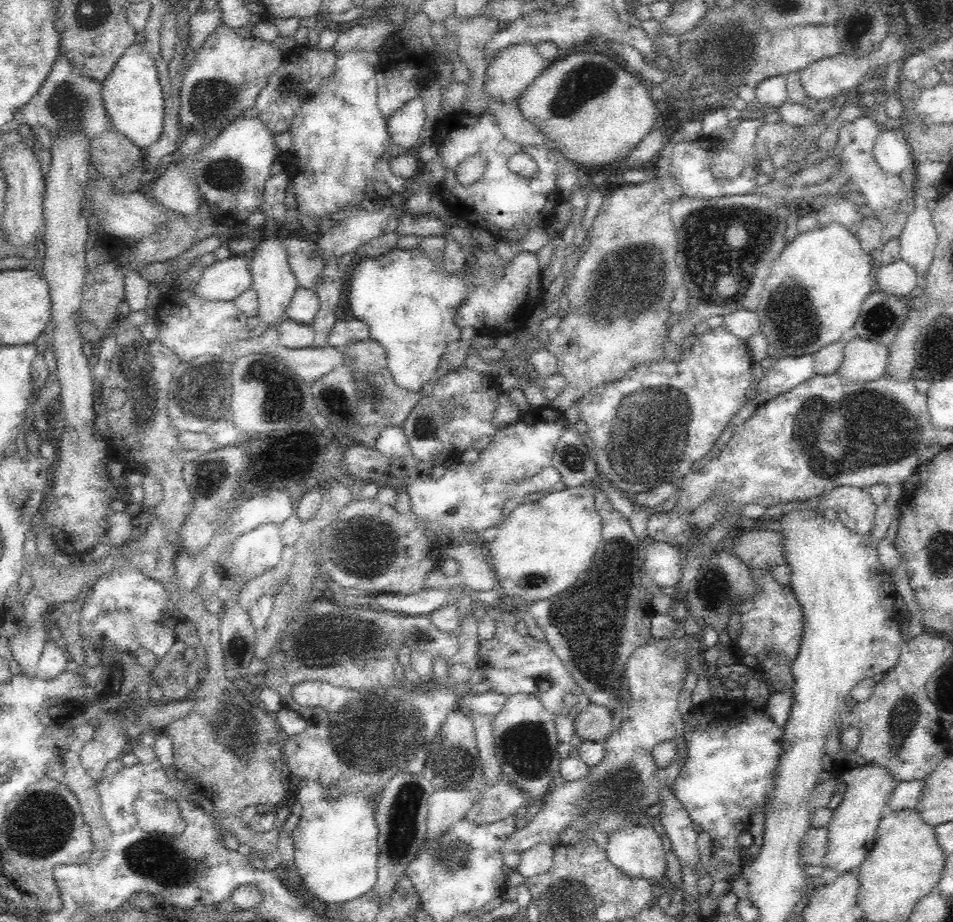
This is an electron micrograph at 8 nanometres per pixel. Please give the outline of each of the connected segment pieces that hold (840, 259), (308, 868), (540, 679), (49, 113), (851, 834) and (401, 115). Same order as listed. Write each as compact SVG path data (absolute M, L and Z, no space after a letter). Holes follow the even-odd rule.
M816 226L814 230L796 236L796 240L790 242L780 258L776 258L776 262L772 264L770 276L764 286L764 296L760 298L760 332L768 338L770 358L806 354L814 356L826 346L844 342L852 334L866 298L874 292L874 282L876 276L872 268L872 256L860 248L858 236L848 232L844 226Z
M302 782L298 792L298 802L304 808L300 816L298 828L292 832L294 838L294 862L296 870L316 900L326 904L346 906L346 902L354 902L356 898L364 898L370 890L374 890L378 882L378 826L376 826L376 808L374 800L366 800L360 794L342 794L340 798L328 800L328 792L318 782Z
M506 612L502 622L496 626L496 634L490 640L478 640L478 660L480 660L480 674L478 680L486 680L490 684L488 692L512 696L512 694L534 694L540 698L542 706L556 716L556 730L558 730L558 754L560 758L568 758L572 750L572 738L574 738L574 720L576 716L590 704L590 698L582 692L582 688L574 682L564 662L552 652L550 644L546 640L536 640L530 634L522 636L514 630L514 612ZM576 694L578 704L572 710L564 708L564 696Z
M60 54L60 58L54 62L54 68L50 72L50 76L46 78L46 82L42 84L40 92L20 110L16 110L14 114L16 124L20 124L22 128L28 126L30 130L44 130L44 138L56 136L60 130L66 130L68 126L76 124L82 132L88 134L90 142L94 138L100 138L100 134L108 132L110 128L110 118L106 114L104 108L104 98L102 98L102 84L96 82L94 78L84 78L78 70L74 70L74 66L68 62L68 58L64 54Z
M860 766L856 770L848 770L838 776L838 782L846 784L848 790L844 792L842 804L834 810L832 822L828 822L828 850L822 866L842 874L852 874L870 854L876 842L878 822L884 818L888 808L888 796L892 796L898 782L880 766Z
M412 98L412 102L406 102L396 114L392 114L388 118L388 134L390 134L390 144L398 144L402 146L406 152L412 146L418 146L420 140L420 132L426 120L424 114L424 100Z

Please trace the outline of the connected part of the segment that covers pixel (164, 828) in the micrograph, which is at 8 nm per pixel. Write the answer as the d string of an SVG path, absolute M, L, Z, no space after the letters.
M142 790L134 802L134 814L142 832L164 836L178 836L186 832L184 812L180 804L166 798L166 794Z

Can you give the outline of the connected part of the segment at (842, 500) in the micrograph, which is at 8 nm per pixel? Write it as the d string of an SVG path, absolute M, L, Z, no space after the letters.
M840 486L820 498L820 510L830 508L838 512L838 518L856 534L870 534L878 518L878 506L864 488Z

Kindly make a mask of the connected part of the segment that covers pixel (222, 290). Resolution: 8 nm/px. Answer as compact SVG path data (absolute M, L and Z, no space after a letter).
M232 256L228 260L220 260L212 266L208 266L196 286L196 298L202 298L204 302L234 302L242 292L252 288L252 274L250 274L250 262L246 256Z

